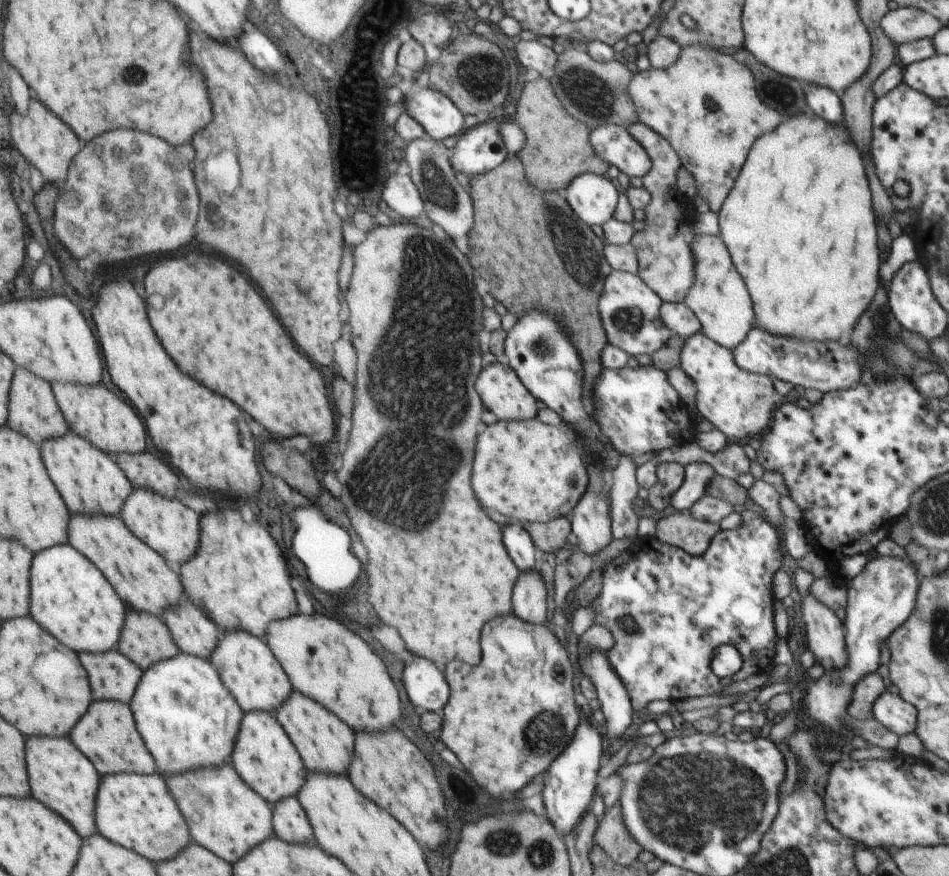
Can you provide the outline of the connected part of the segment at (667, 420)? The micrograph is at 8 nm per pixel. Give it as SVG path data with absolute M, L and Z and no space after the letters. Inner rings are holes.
M656 365L604 369L591 384L593 424L604 442L619 456L640 458L650 452L675 450L684 443L697 442L699 417L684 404L665 371Z

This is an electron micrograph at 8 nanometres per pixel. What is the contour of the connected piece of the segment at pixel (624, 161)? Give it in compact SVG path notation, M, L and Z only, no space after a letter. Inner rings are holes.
M600 125L589 131L589 144L606 166L616 166L629 177L643 177L651 169L648 153L624 126Z

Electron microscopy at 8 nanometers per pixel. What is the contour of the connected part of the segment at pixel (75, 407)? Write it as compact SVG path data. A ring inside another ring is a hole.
M53 383L55 399L67 419L69 432L82 437L98 450L117 459L119 453L136 455L144 453L148 446L146 428L136 414L136 408L130 408L118 394L108 391L103 385L82 387L76 383Z

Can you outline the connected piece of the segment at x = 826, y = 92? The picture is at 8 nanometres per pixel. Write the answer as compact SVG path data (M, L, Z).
M808 84L804 88L804 98L806 98L808 108L812 108L812 112L816 116L822 116L824 120L828 120L832 124L840 124L842 106L840 106L840 98L836 96L836 92L832 92L830 88L824 88L824 86Z

